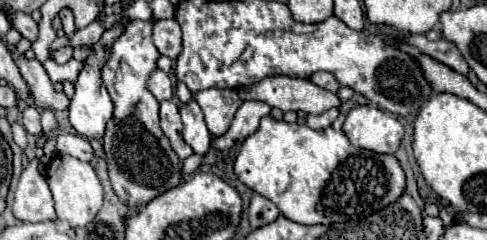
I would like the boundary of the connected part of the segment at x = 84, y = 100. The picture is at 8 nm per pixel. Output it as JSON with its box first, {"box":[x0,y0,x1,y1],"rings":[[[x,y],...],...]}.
{"box":[69,21,125,139],"rings":[[[125,21],[119,27],[115,27],[111,31],[105,31],[103,37],[93,45],[91,55],[85,59],[83,71],[79,73],[79,79],[75,83],[75,95],[73,95],[71,105],[69,105],[69,121],[71,121],[73,129],[79,135],[87,137],[87,139],[103,139],[105,125],[113,117],[113,101],[111,101],[111,97],[109,97],[109,93],[107,93],[107,89],[105,89],[105,85],[101,81],[101,73],[99,71],[103,67],[103,61],[109,57],[111,41],[115,41],[115,37],[119,37],[119,33],[123,31],[123,25],[125,25]]]}

